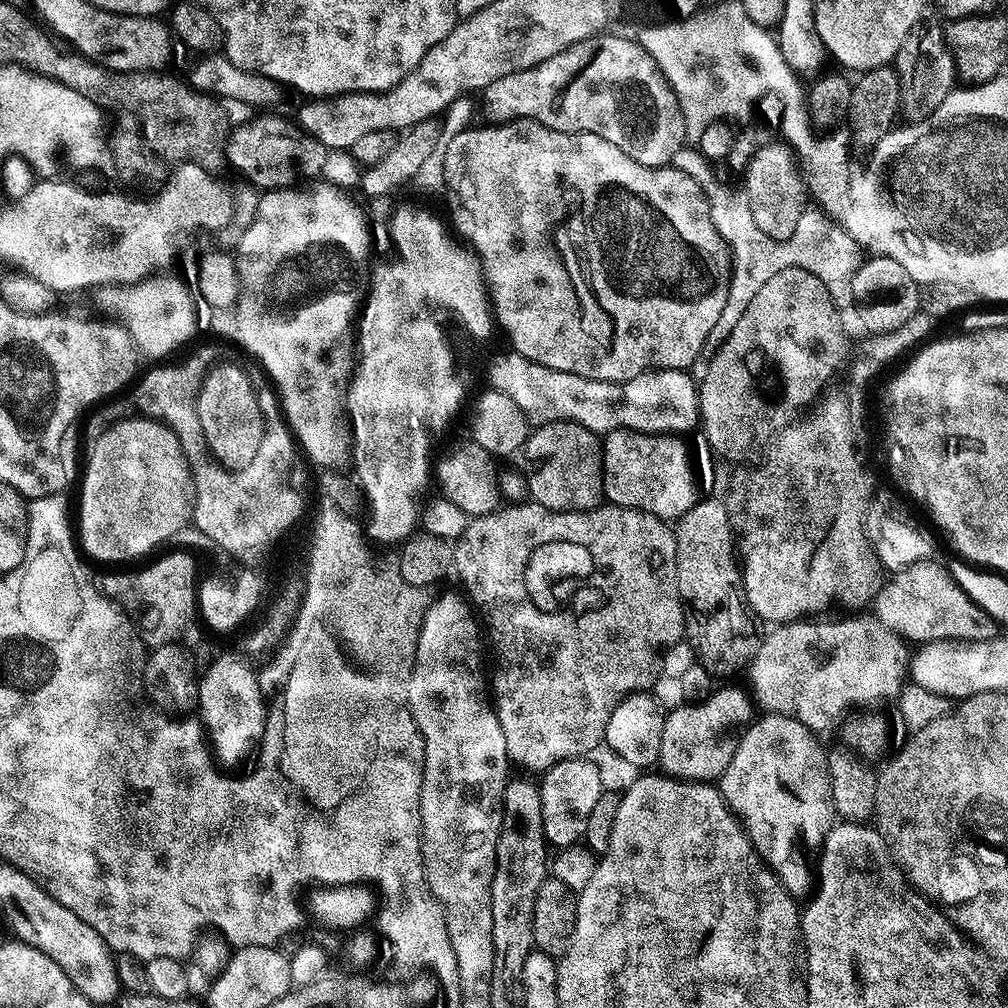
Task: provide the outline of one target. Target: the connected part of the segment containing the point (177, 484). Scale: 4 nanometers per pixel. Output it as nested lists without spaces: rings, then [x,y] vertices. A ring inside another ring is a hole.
[[[143,418],[120,420],[106,429],[91,448],[84,468],[84,485],[80,488],[78,544],[85,553],[88,551],[96,560],[132,560],[189,527],[194,503],[192,471],[188,469],[180,439],[168,427]]]

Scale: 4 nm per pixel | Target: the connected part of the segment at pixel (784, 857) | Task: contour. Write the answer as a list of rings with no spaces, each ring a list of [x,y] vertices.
[[[775,714],[761,715],[761,720],[747,725],[746,731],[737,739],[734,758],[730,758],[730,766],[720,775],[718,787],[724,796],[724,801],[729,808],[736,813],[739,821],[744,826],[744,831],[752,840],[752,845],[756,848],[757,854],[764,859],[764,863],[780,877],[782,886],[793,898],[807,897],[814,888],[814,857],[820,849],[825,847],[828,839],[828,831],[831,830],[834,823],[834,813],[832,811],[832,796],[828,793],[828,762],[825,749],[820,749],[817,737],[811,728],[807,728],[802,722],[798,722],[789,716],[778,716]]]

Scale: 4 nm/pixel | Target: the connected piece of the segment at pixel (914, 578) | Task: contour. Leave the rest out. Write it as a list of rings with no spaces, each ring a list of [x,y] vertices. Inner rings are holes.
[[[935,559],[919,560],[914,566],[906,566],[900,572],[891,573],[881,583],[874,597],[874,615],[892,632],[897,632],[905,641],[927,642],[929,640],[993,640],[998,634],[998,623],[971,600],[954,580],[949,569],[936,564]]]

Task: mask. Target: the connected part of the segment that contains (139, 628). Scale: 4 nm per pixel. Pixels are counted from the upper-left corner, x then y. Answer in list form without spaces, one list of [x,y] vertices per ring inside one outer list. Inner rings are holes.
[[[168,552],[161,560],[140,568],[137,572],[104,572],[98,576],[98,587],[104,595],[116,601],[125,612],[134,614],[134,628],[144,639],[145,649],[161,648],[167,644],[177,643],[180,635],[188,628],[192,616],[198,612],[198,575],[196,576],[196,560],[188,552]]]

